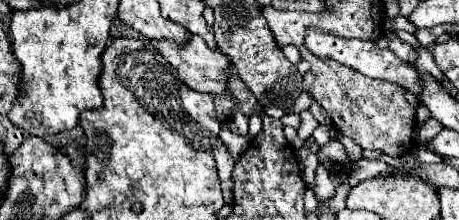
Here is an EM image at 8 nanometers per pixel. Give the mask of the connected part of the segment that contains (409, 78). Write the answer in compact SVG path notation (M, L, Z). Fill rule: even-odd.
M309 27L305 31L305 47L319 55L319 57L329 57L329 59L335 59L347 67L353 67L357 69L359 73L367 75L367 77L377 77L377 79L387 79L387 81L393 81L409 91L413 91L417 97L419 97L419 89L417 89L417 71L413 65L401 61L399 57L395 57L393 53L389 53L387 49L379 49L375 41L367 41L367 39L345 39L345 37L339 37L339 35L333 35L329 31L323 31L319 27Z

